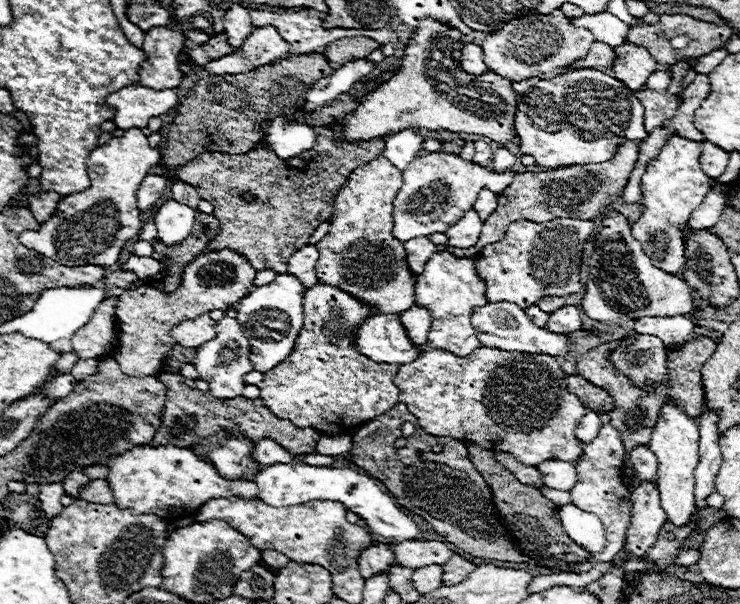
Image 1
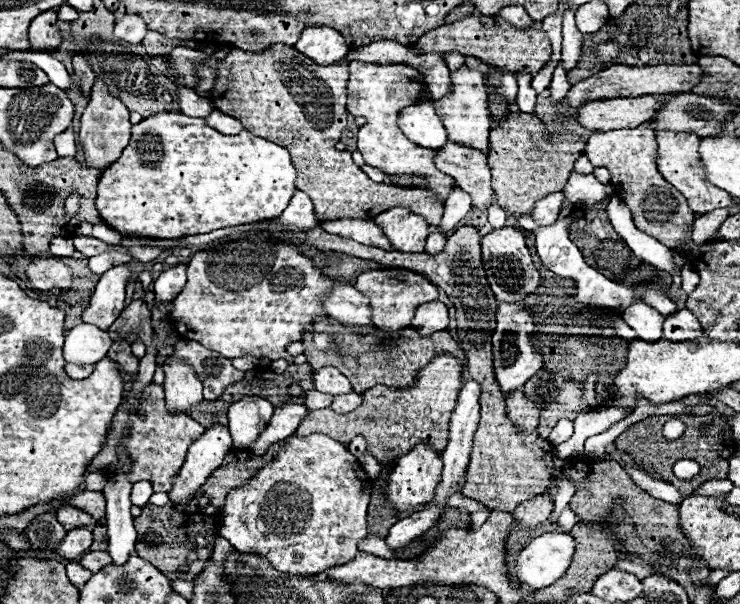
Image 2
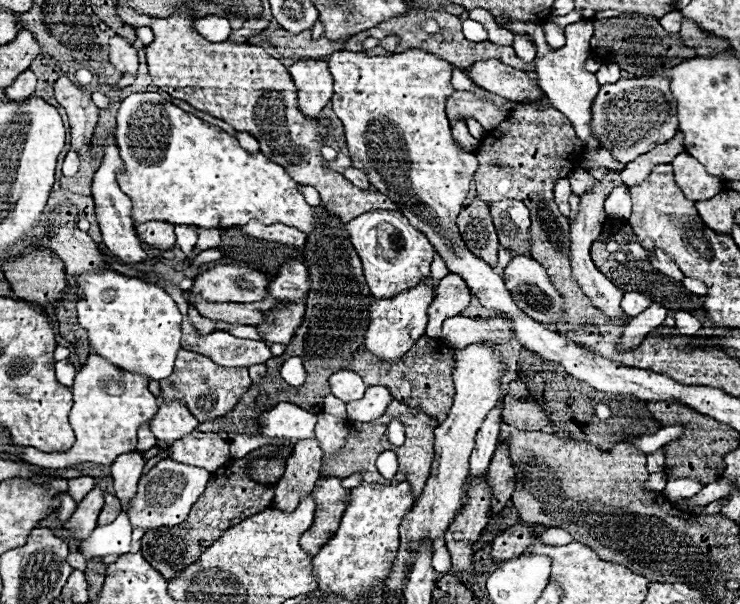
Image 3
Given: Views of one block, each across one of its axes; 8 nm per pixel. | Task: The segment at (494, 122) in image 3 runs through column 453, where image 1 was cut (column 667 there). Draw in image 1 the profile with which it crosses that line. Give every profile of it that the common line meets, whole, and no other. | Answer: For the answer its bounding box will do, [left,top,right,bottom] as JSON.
[634,90,678,132]

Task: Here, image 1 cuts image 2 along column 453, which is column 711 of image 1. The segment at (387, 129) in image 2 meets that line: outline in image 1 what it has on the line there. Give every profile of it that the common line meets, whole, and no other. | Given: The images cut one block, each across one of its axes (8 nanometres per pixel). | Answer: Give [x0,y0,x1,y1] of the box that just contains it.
[632,134,716,274]

